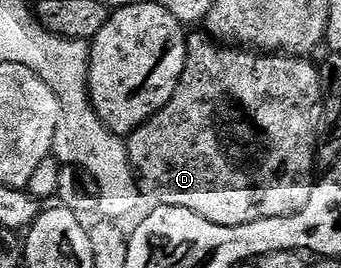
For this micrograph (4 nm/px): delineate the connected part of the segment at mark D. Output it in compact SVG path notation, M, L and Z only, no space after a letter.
M190 34L187 39L187 61L183 65L183 77L179 77L179 85L175 89L175 93L171 97L171 101L167 101L167 105L163 105L163 109L159 109L151 116L146 123L139 125L133 130L132 135L127 139L127 158L130 161L130 167L134 173L134 179L137 182L140 194L150 199L150 204L158 207L174 207L175 209L191 209L191 213L199 213L199 217L207 217L207 221L211 221L215 225L247 225L247 221L259 221L267 217L287 217L299 213L303 209L303 205L307 205L313 192L315 182L315 168L317 167L317 127L321 124L323 117L323 101L325 100L325 90L321 84L321 72L318 64L308 63L310 60L305 57L295 55L287 55L284 53L258 53L252 49L242 49L237 45L222 45L220 42L214 41L208 34L201 35Z

